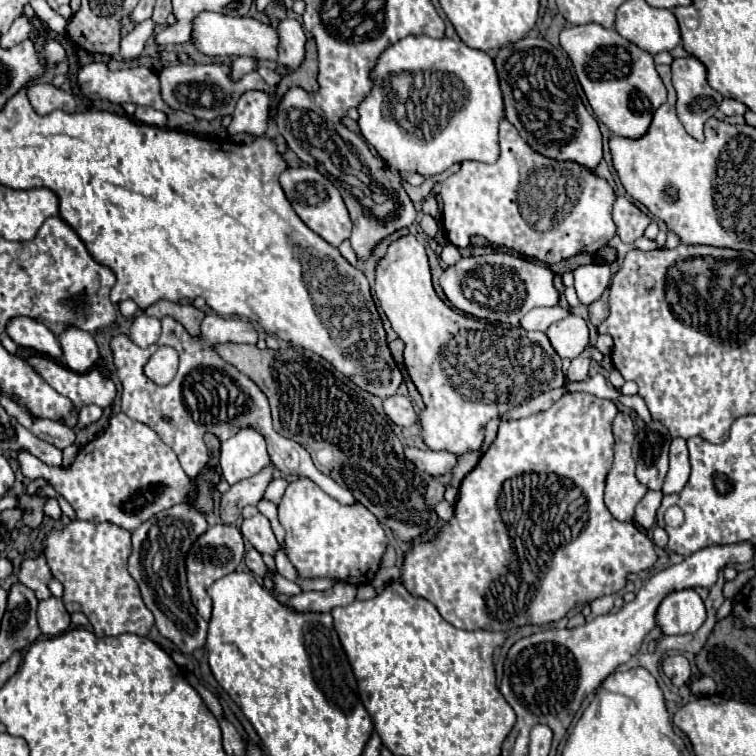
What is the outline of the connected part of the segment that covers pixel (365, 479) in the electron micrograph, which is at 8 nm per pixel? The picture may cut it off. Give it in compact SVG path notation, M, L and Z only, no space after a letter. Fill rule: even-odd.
M219 343L215 345L213 351L219 353L223 361L235 365L241 373L245 373L267 395L275 431L303 445L321 473L329 475L341 487L349 489L359 503L363 503L381 523L385 523L403 541L415 541L421 537L429 537L439 527L439 517L435 515L435 503L443 499L443 493L447 487L457 487L461 479L477 465L481 457L481 449L459 455L457 465L453 469L453 479L449 483L437 483L435 477L419 471L411 461L405 461L403 445L393 433L391 425L373 409L373 405L367 399L363 399L357 393L357 387L349 379L311 361L309 357L303 355L299 347L289 345L289 347L279 347L277 351L273 349L261 351L257 345Z

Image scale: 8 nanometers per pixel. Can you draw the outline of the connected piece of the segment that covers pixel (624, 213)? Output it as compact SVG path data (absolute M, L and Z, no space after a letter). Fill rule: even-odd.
M617 197L613 205L613 221L617 225L617 235L623 243L633 243L651 223L651 219L625 197Z

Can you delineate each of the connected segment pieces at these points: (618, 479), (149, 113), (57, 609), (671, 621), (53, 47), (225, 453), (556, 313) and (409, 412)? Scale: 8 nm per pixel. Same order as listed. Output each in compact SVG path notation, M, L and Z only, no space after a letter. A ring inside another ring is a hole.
M617 413L613 419L615 433L615 463L607 475L605 505L619 521L633 521L635 505L647 493L647 487L635 477L635 461L631 457L633 421L627 413Z
M137 107L135 115L137 121L143 121L147 125L155 125L155 127L165 127L167 125L167 113L157 111L153 107Z
M49 597L45 601L39 601L37 621L39 621L39 627L45 635L59 635L69 629L71 617L69 617L61 599Z
M693 589L669 593L657 607L657 625L663 635L697 631L705 621L705 605Z
M47 41L47 45L45 45L45 57L47 57L47 65L57 65L59 61L65 59L63 45L57 43L57 41Z
M241 429L235 437L221 441L221 469L229 485L235 485L269 465L263 437L255 429Z
M535 307L531 309L523 319L521 319L521 327L527 329L527 331L547 331L547 327L563 317L567 317L567 309L563 307Z
M393 395L393 397L383 401L383 409L385 409L387 417L399 427L411 427L419 421L419 415L415 413L413 403L411 403L409 397Z

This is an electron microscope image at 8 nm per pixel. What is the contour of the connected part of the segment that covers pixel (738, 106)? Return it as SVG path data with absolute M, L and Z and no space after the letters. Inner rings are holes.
M725 99L721 105L719 105L719 111L723 115L743 115L747 111L747 107L735 99Z

